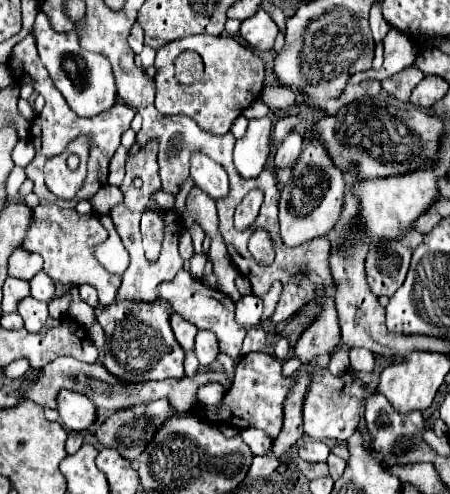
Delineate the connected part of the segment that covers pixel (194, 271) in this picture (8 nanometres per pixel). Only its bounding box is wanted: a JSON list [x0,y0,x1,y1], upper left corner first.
[189,255,207,279]

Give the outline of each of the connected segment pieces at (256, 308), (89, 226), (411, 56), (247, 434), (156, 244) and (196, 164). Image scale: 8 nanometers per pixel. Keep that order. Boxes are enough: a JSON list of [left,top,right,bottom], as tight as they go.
[[235,295,263,327],[21,203,121,305],[349,29,419,85],[241,429,273,455],[141,211,163,262],[189,151,229,199]]

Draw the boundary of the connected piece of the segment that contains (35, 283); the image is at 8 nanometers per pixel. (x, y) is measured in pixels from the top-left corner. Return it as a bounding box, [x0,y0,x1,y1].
[29,271,55,301]

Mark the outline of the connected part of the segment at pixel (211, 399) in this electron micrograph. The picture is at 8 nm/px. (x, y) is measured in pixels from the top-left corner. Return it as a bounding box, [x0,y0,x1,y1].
[197,383,225,405]

